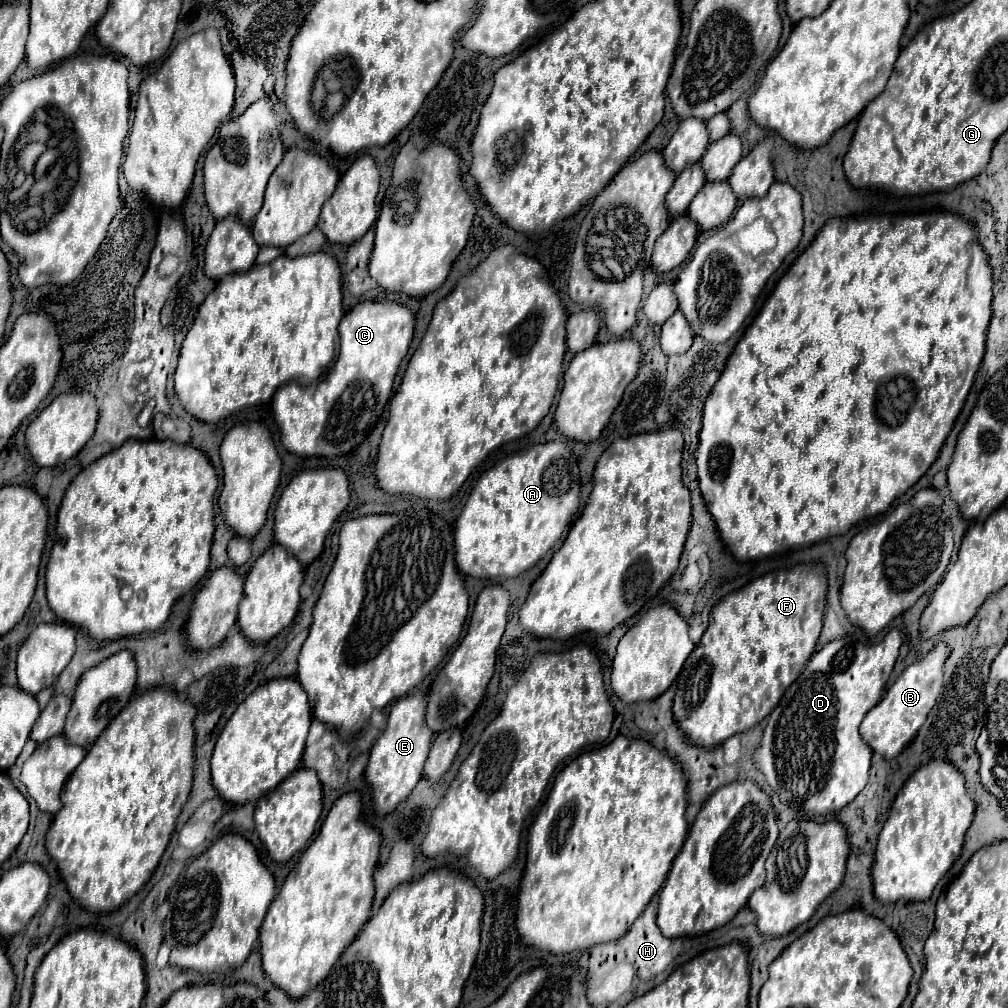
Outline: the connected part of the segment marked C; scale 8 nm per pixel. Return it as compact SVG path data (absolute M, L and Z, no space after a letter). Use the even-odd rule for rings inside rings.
M366 300L354 306L340 322L340 352L334 366L314 384L302 386L296 382L282 384L272 398L272 412L280 426L280 440L286 450L298 456L342 456L354 450L376 426L384 406L388 404L394 376L414 336L414 314L404 304Z

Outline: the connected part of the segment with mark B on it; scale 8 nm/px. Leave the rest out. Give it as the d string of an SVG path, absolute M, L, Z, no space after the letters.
M938 642L920 662L906 668L900 678L886 690L884 698L864 716L860 724L860 736L862 740L866 740L866 744L870 744L874 752L884 756L886 760L892 760L916 736L944 686L944 662L948 660L948 656L950 648L944 642Z

